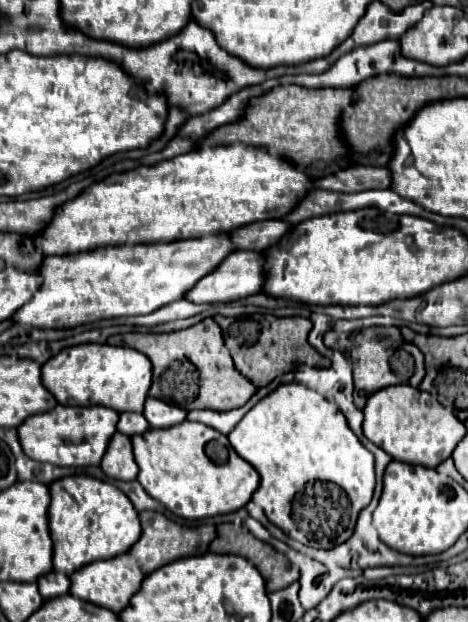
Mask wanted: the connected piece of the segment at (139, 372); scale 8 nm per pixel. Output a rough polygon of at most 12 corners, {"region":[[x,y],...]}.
{"region":[[64,348],[42,366],[60,404],[142,412],[152,364],[132,348]]}

